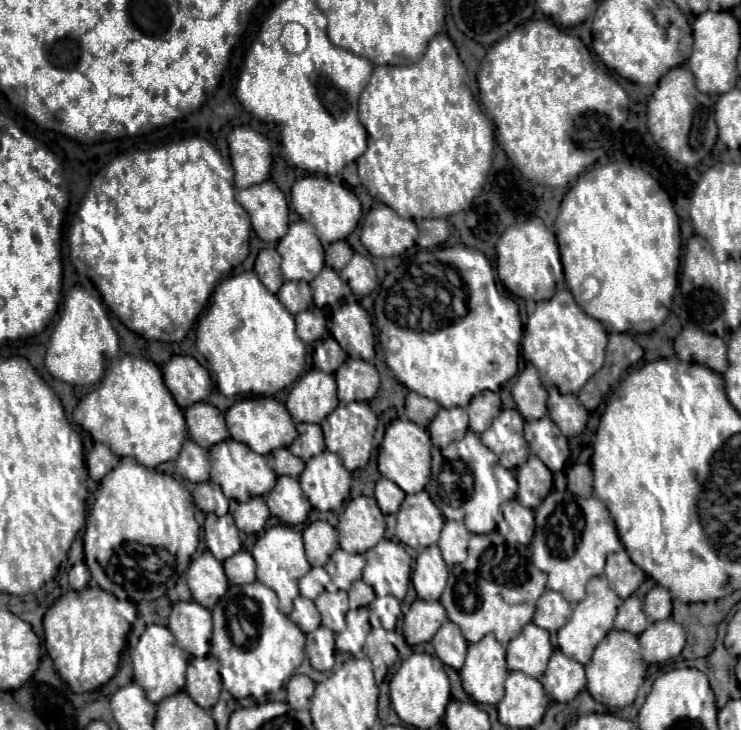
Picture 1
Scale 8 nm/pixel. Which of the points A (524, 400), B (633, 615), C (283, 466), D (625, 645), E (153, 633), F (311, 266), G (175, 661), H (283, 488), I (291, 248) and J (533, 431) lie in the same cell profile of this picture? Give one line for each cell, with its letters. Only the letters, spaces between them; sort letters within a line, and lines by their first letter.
A
B
C
D
E G
F I
H
J

